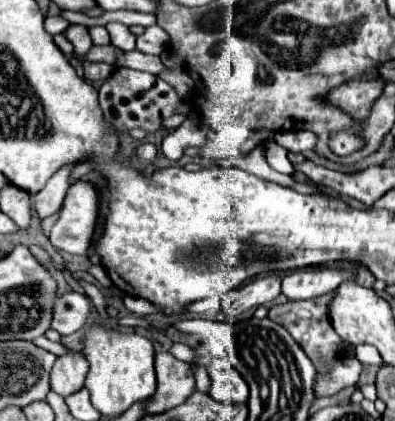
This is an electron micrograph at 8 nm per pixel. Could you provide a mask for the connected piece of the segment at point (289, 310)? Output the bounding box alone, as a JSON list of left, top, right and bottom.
[268,292,344,374]

